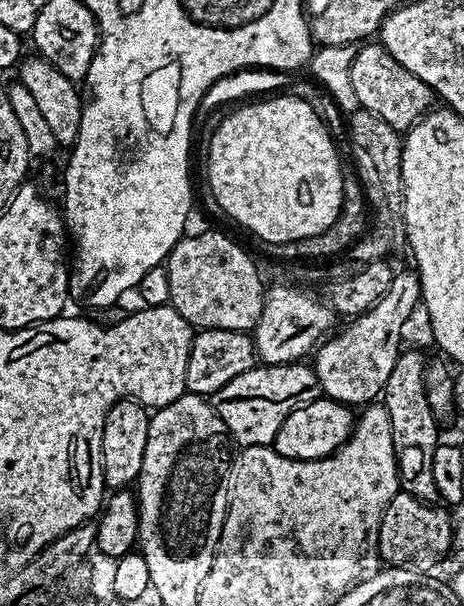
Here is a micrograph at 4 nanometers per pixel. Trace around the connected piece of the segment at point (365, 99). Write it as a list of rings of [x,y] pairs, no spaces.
[[[364,44],[359,47],[353,66],[350,68],[350,81],[359,102],[359,109],[374,112],[390,128],[407,132],[416,125],[434,106],[434,91],[428,87],[414,72],[406,72],[390,52],[379,44]]]

